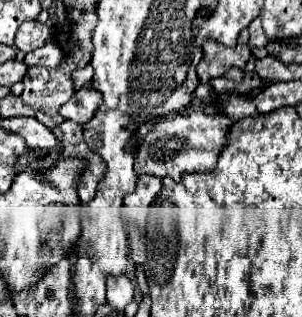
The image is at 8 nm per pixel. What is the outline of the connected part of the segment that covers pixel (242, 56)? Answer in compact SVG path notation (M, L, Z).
M244 29L239 35L237 47L233 47L233 49L229 49L229 47L221 45L219 41L213 41L213 39L205 41L205 45L203 45L205 57L197 67L201 83L207 83L207 81L211 81L215 77L225 75L227 69L231 69L231 67L243 69L251 57L251 49L247 44L248 40L248 29Z

